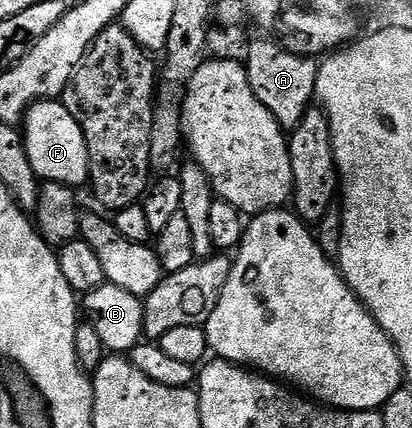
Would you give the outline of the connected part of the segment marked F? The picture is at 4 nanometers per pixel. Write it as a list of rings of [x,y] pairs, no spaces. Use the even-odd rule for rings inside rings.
[[[64,101],[35,102],[25,111],[23,141],[31,160],[31,168],[38,179],[46,182],[62,182],[74,188],[84,187],[89,180],[89,157],[83,128],[75,124],[75,116],[67,112]]]

